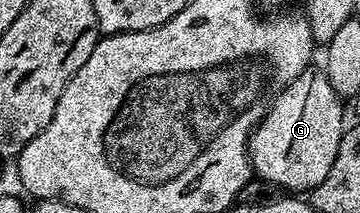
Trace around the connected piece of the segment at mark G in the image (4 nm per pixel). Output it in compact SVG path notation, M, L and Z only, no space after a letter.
M311 66L304 69L270 105L270 111L250 135L250 167L253 175L267 185L287 188L290 194L306 194L332 170L336 150L340 150L343 97L332 90L325 71Z

